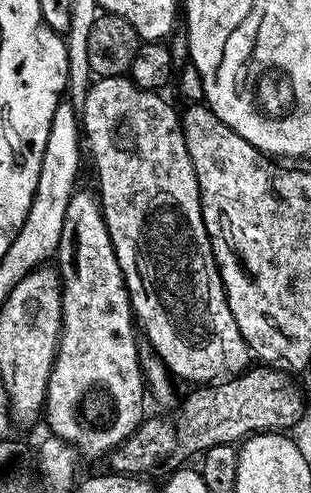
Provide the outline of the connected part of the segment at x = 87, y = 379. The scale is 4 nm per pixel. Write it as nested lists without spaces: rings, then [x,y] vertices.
[[[92,189],[74,190],[71,204],[67,204],[63,236],[59,240],[55,262],[61,275],[63,316],[61,342],[57,345],[57,359],[53,362],[47,384],[43,418],[49,421],[51,434],[72,445],[82,459],[104,459],[110,450],[134,434],[143,421],[141,393],[144,395],[147,387],[142,377],[139,345],[133,335],[135,322],[128,288],[116,262],[115,248],[101,210],[101,199]]]

